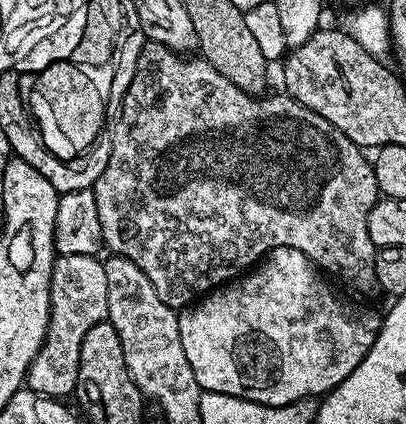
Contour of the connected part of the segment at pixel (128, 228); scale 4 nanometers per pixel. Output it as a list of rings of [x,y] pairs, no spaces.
[[[148,40],[140,51],[140,59],[136,63],[136,75],[132,83],[128,83],[128,91],[124,95],[120,115],[112,126],[114,134],[107,166],[100,172],[100,177],[96,179],[93,186],[96,212],[100,214],[100,231],[105,248],[107,250],[110,248],[111,254],[132,259],[132,263],[136,263],[136,267],[140,267],[140,271],[148,275],[152,287],[156,287],[156,295],[160,295],[160,299],[164,299],[166,306],[175,311],[187,308],[203,295],[235,280],[239,274],[249,270],[271,249],[280,247],[292,247],[300,251],[308,260],[314,262],[319,270],[327,274],[330,272],[332,276],[347,281],[352,288],[359,289],[362,293],[375,292],[376,246],[368,235],[368,215],[380,199],[380,194],[376,187],[376,175],[371,158],[360,146],[352,143],[348,135],[332,127],[328,119],[316,115],[316,111],[304,107],[293,97],[289,95],[270,97],[271,95],[245,93],[243,89],[236,87],[236,83],[228,83],[228,79],[224,79],[224,75],[220,75],[216,67],[212,67],[197,56],[194,56],[195,58],[190,56],[194,55],[183,55],[177,53],[175,49],[169,49],[160,43]]]

